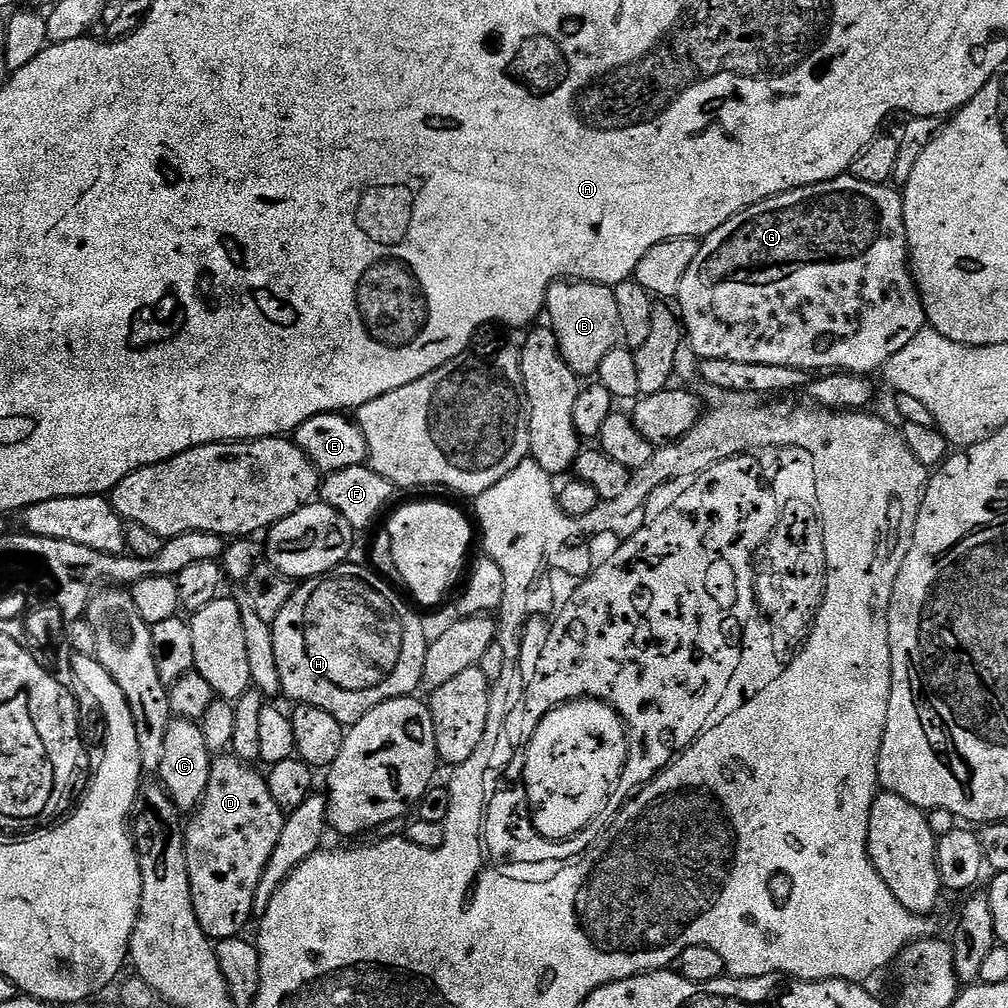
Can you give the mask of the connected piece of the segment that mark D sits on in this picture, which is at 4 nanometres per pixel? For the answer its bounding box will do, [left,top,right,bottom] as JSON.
[186,754,286,942]

